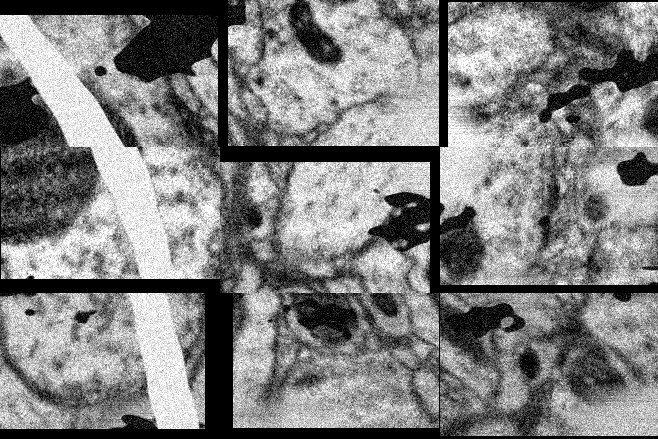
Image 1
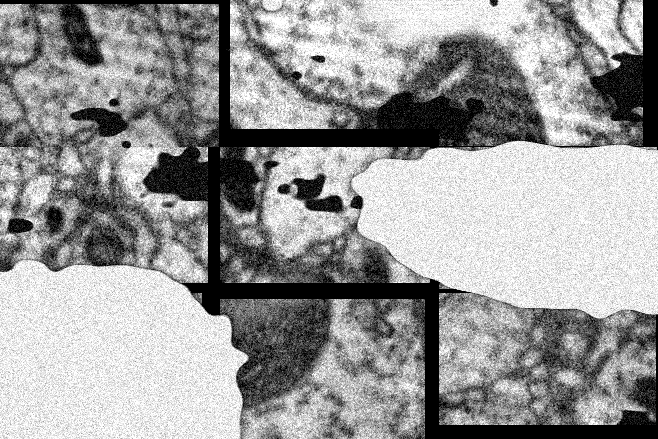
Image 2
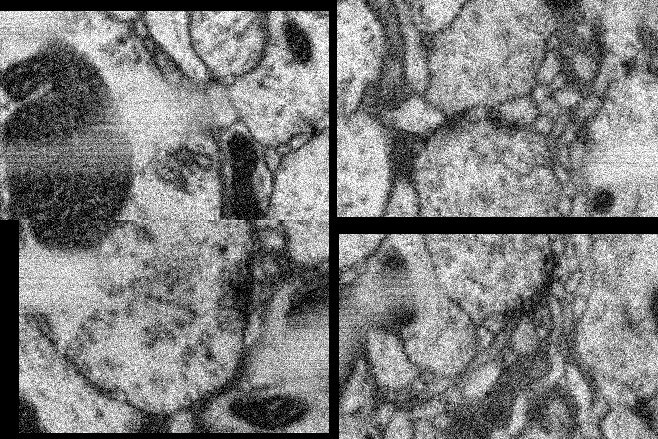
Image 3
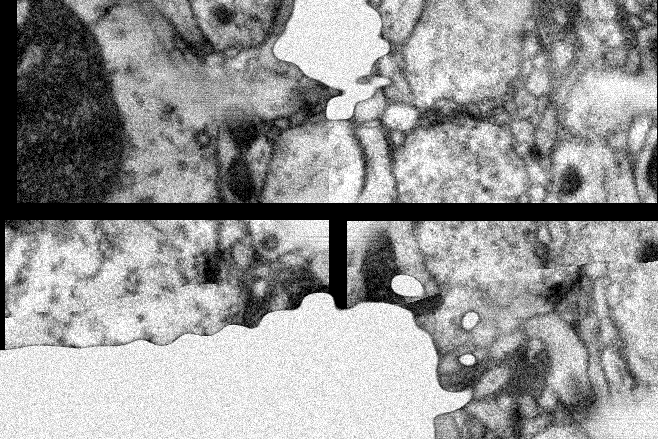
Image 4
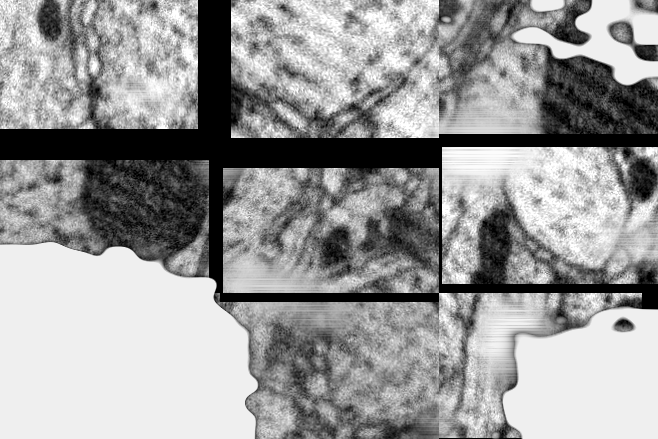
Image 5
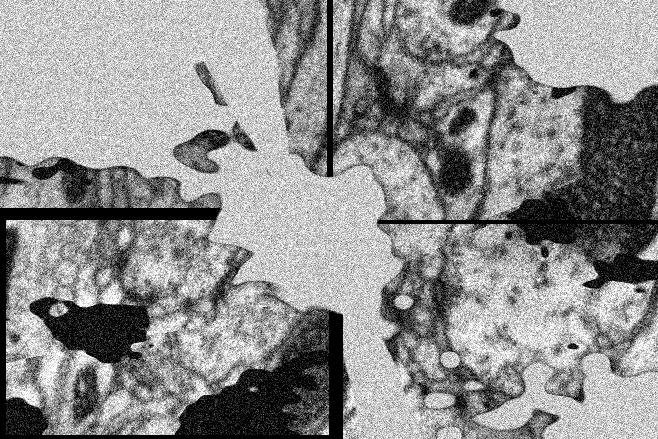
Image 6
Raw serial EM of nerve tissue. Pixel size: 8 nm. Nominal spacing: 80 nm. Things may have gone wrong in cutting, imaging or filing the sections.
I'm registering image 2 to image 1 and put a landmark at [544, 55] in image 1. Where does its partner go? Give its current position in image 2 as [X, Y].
[516, 339]

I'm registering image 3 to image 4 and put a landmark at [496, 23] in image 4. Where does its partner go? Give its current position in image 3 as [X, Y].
[522, 34]

